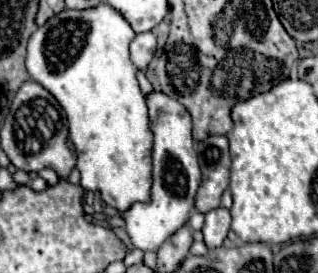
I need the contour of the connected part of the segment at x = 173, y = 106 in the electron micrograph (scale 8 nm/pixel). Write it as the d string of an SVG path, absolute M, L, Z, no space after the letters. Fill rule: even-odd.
M151 91L149 95L145 95L145 99L149 107L151 129L155 135L151 201L135 203L127 213L123 213L123 219L125 231L135 249L157 251L167 237L171 237L181 225L187 223L201 181L201 171L197 163L197 153L193 149L191 115L187 113L187 109L179 105L179 101L175 101L173 97L167 97L159 91Z

